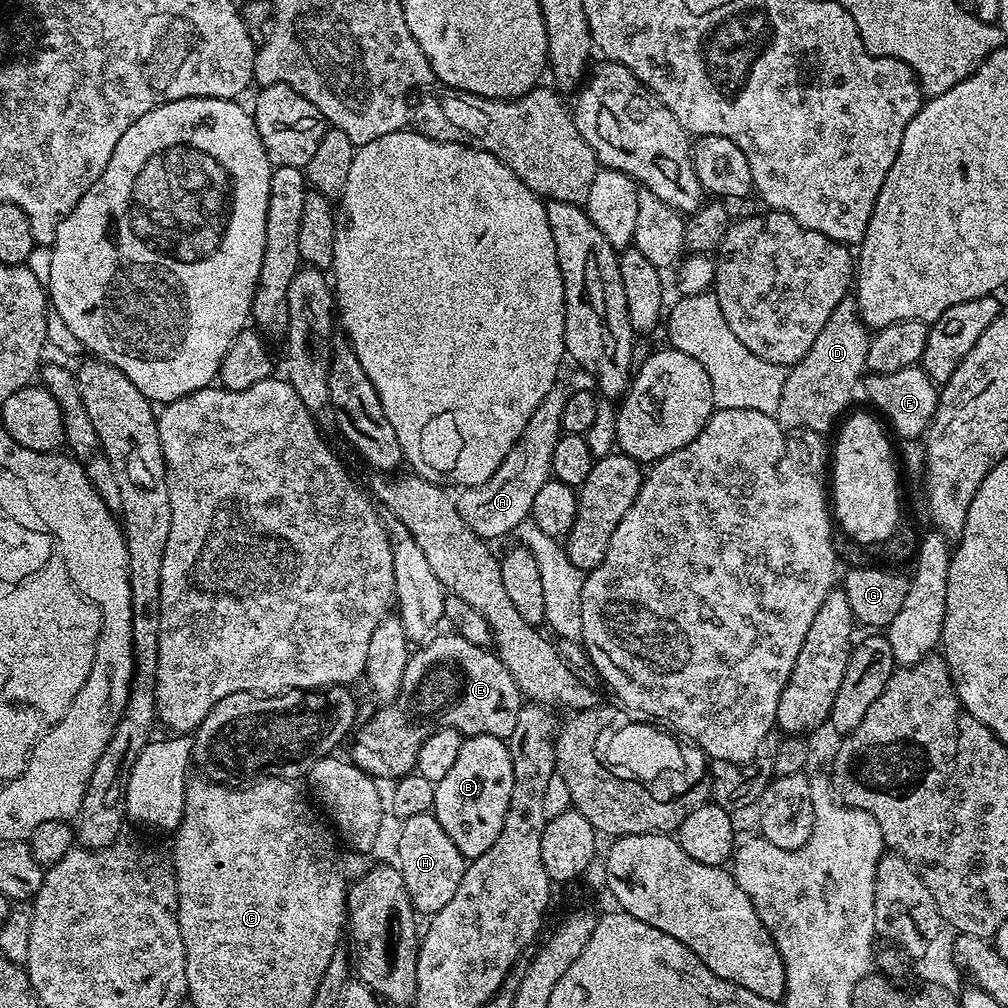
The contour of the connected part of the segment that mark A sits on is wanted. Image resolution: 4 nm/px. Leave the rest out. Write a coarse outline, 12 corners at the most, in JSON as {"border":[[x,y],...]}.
{"border":[[552,388],[502,466],[455,497],[485,542],[515,533],[552,476],[569,395]]}

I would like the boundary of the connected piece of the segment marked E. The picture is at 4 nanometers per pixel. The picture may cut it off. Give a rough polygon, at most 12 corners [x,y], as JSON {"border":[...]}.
{"border":[[436,634],[399,694],[363,721],[351,762],[413,771],[453,728],[506,738],[522,697],[495,651]]}

